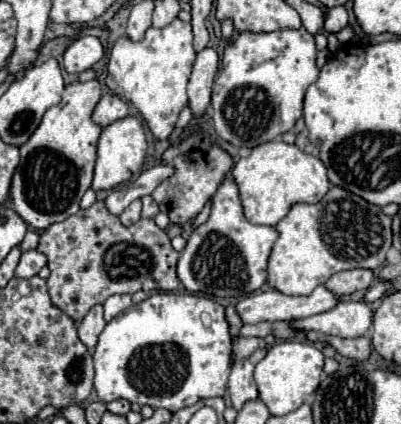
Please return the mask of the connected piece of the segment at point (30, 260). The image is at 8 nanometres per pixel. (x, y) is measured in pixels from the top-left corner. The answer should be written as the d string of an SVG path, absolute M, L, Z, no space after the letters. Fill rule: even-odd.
M38 249L32 251L24 251L20 257L20 263L16 267L16 277L20 279L30 279L34 277L42 267L46 265L46 255L40 253Z

